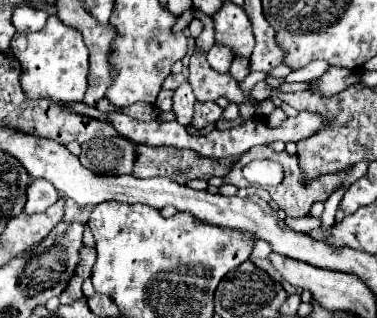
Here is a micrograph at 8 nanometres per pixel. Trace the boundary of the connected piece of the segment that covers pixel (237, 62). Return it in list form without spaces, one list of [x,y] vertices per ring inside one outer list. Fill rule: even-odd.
[[[236,57],[230,65],[230,75],[236,79],[236,81],[242,81],[246,75],[250,73],[250,61],[244,59],[244,57]]]

